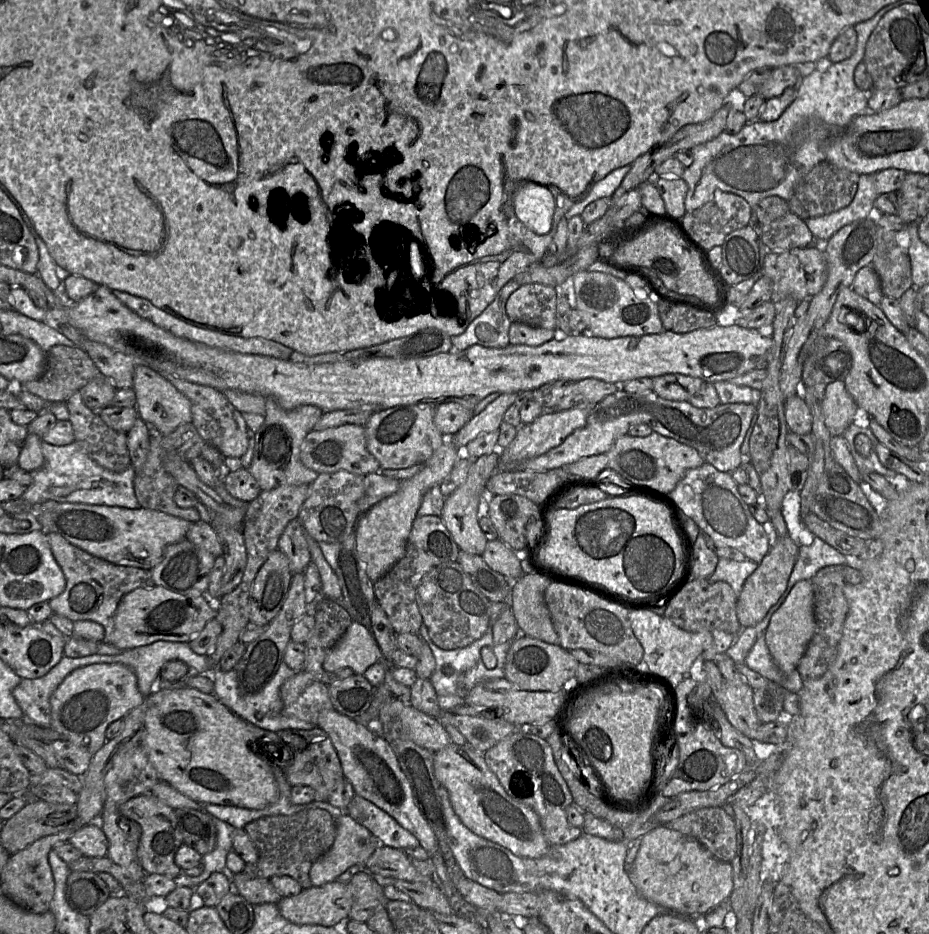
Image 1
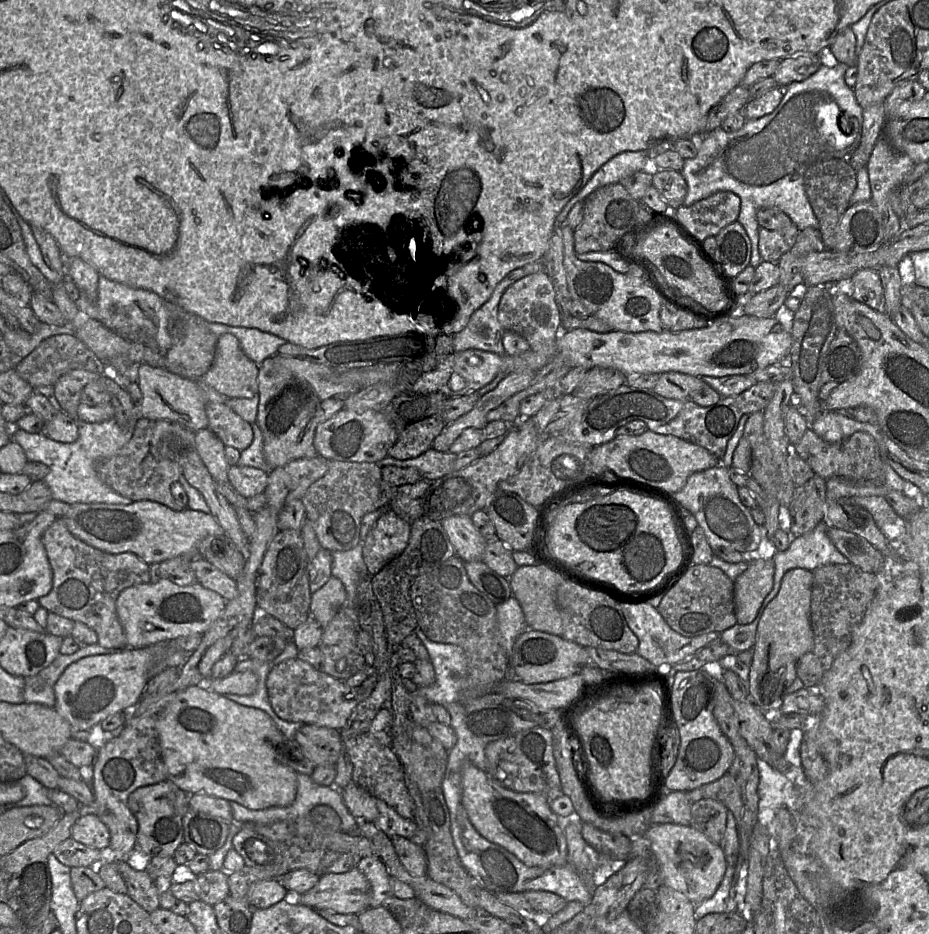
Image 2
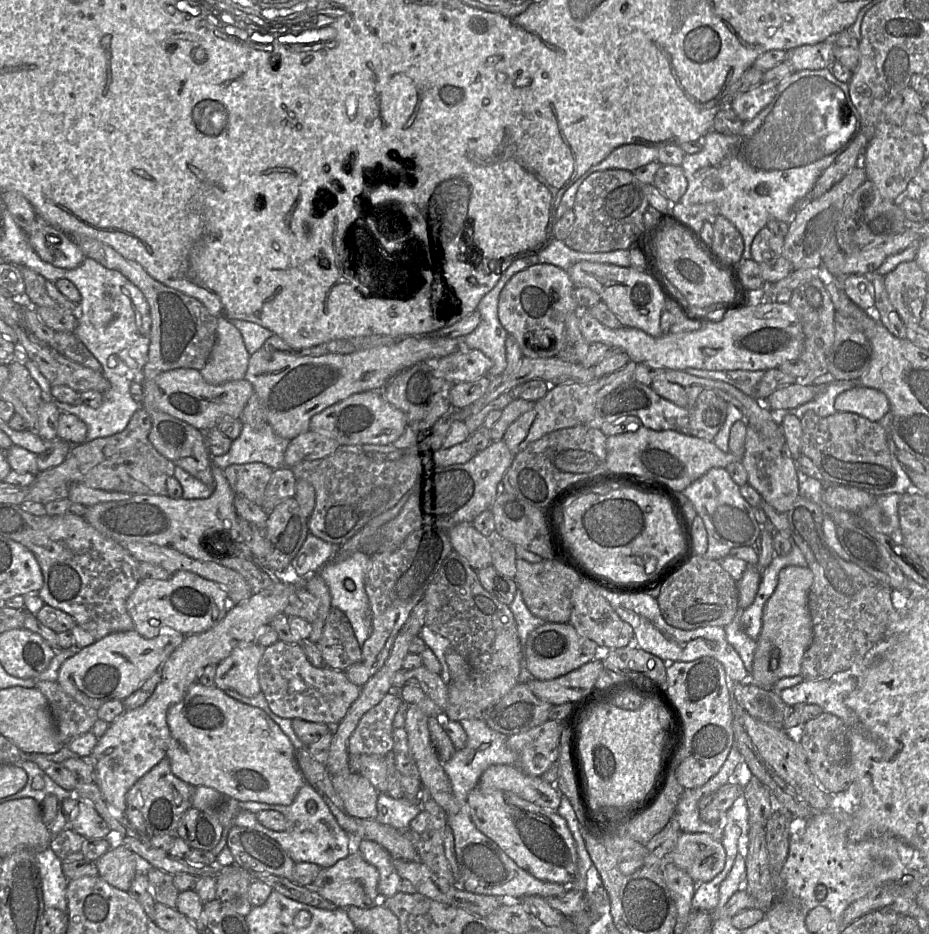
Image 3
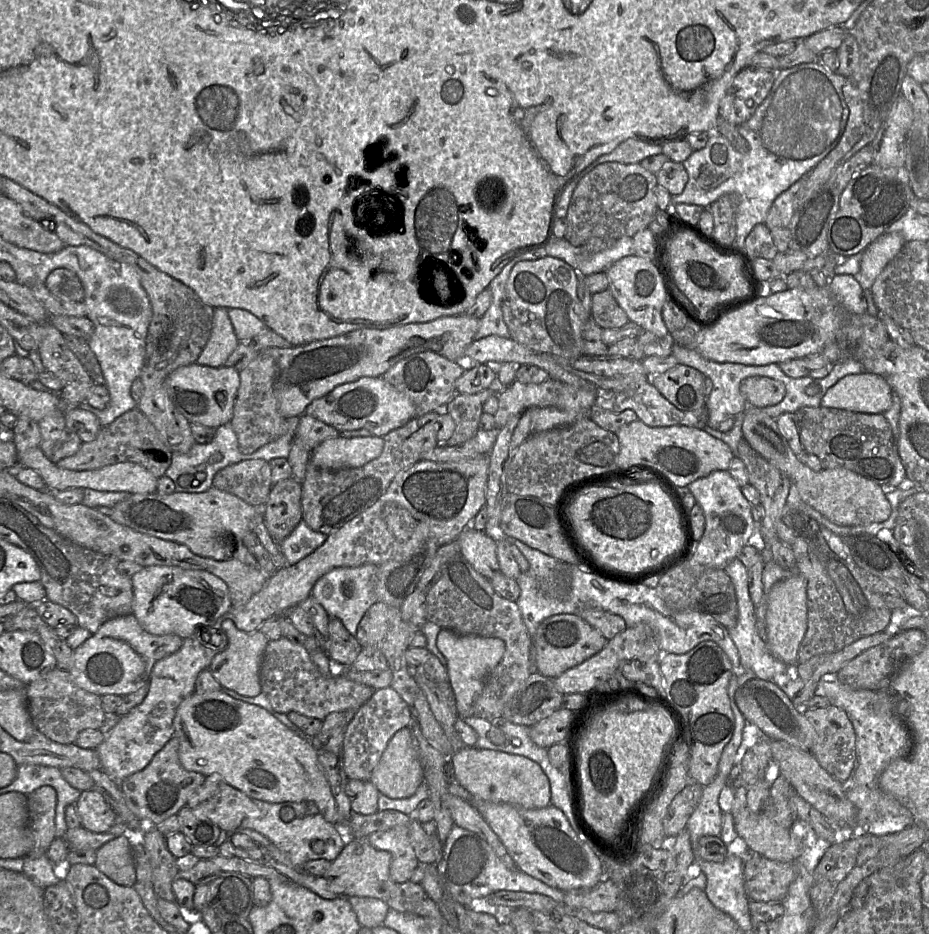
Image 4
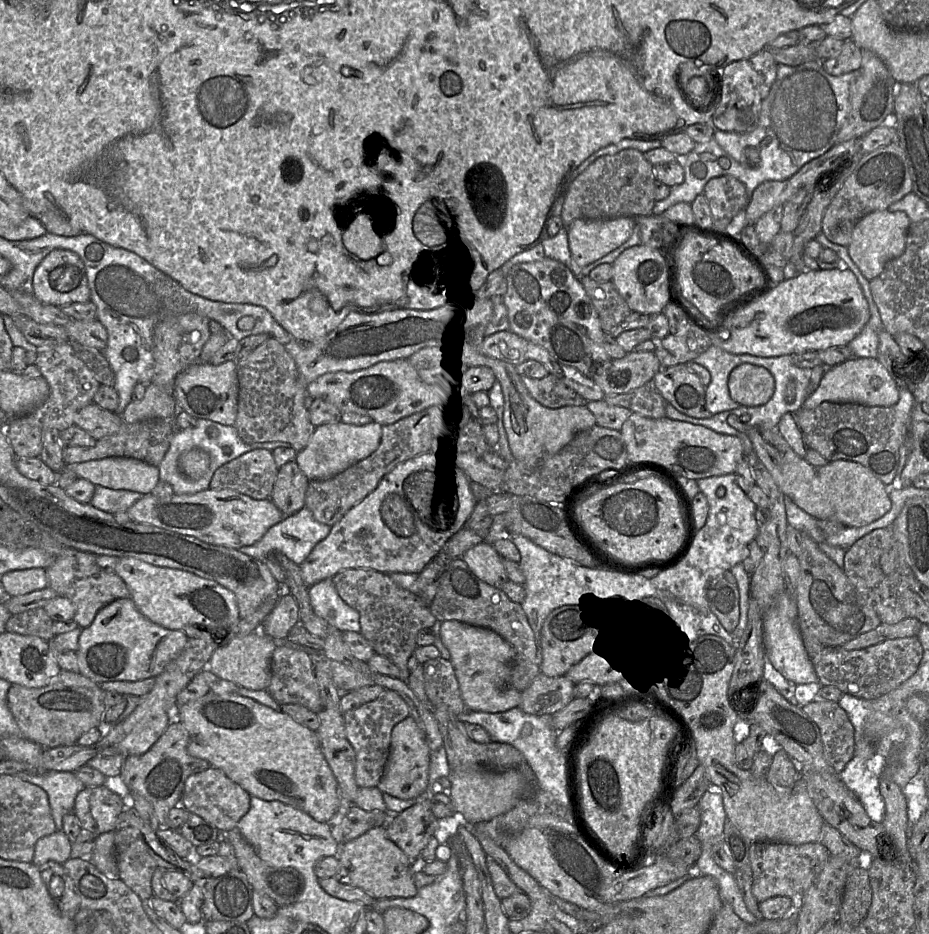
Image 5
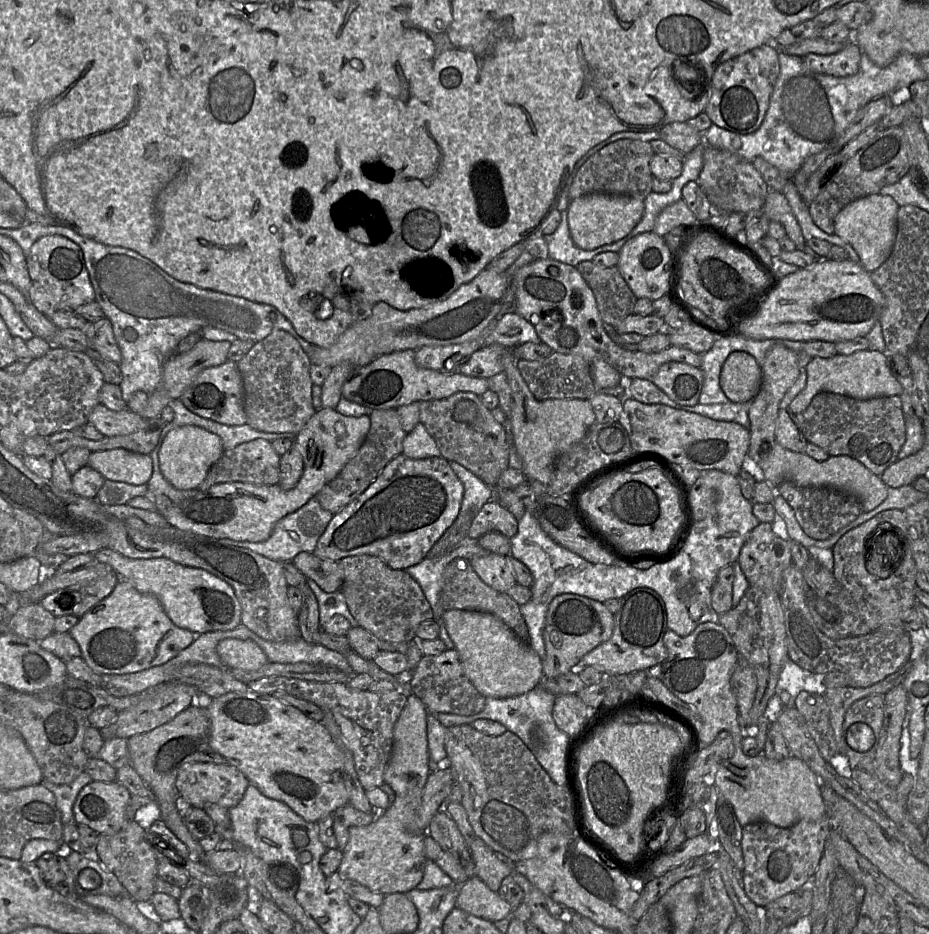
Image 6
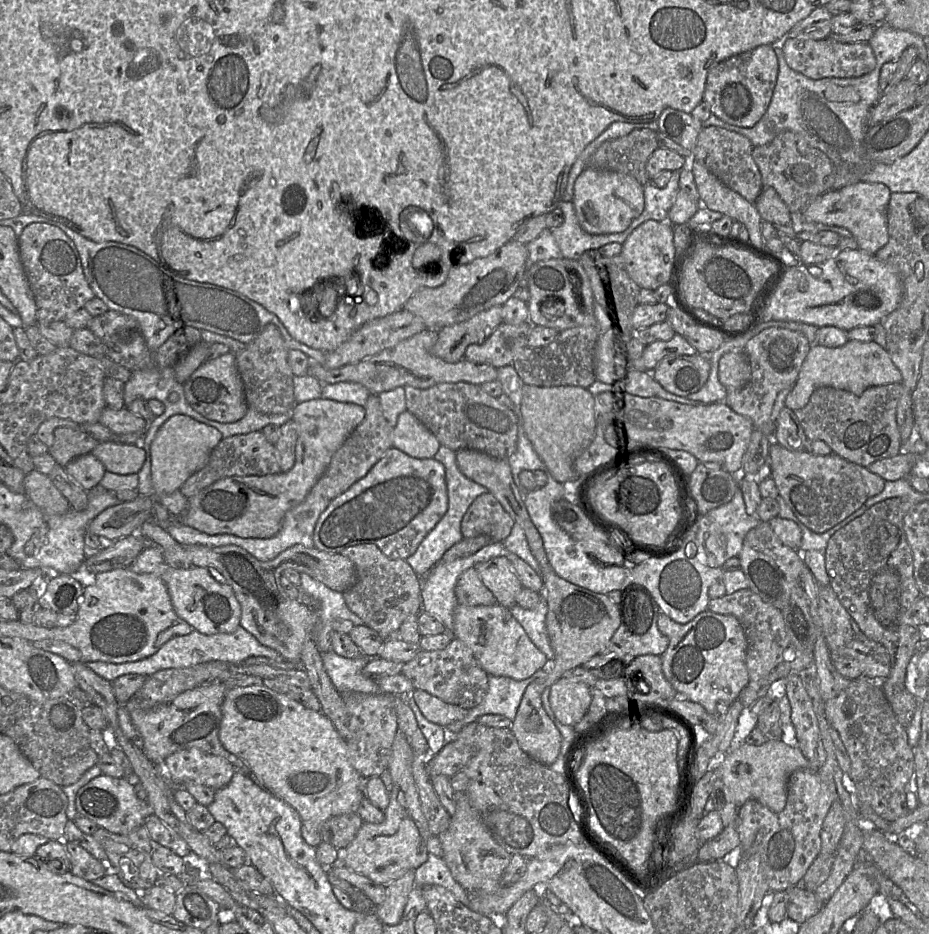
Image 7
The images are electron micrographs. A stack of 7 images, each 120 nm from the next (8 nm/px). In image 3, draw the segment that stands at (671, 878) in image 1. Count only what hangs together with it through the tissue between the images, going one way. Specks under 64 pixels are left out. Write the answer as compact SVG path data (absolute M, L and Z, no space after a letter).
M682 832L675 848L665 856L665 862L673 862L695 883L715 878L722 871L725 859L722 843L708 833Z

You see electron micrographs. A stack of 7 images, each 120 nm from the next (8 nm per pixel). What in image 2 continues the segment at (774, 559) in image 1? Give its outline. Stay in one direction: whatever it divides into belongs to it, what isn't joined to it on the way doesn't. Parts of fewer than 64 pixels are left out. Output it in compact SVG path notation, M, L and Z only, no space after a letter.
M757 559L734 581L734 611L737 623L751 624L774 583L772 559Z

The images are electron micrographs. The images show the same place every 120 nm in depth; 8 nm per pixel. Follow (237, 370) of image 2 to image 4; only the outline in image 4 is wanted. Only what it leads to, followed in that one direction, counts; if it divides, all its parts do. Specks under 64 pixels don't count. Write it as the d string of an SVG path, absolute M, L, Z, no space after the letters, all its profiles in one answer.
M215 308L211 335L197 364L214 368L225 366L239 343L227 309Z

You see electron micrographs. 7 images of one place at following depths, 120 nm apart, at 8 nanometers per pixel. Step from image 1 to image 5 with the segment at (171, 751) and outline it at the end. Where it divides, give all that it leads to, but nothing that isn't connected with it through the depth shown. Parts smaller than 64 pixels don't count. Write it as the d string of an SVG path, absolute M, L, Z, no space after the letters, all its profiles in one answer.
M209 692L180 706L176 720L188 731L188 753L208 761L211 767L222 770L251 796L268 801L281 801L321 823L326 823L335 813L340 800L340 789L324 757L318 735L316 731L299 724L288 714L238 694L218 695Z

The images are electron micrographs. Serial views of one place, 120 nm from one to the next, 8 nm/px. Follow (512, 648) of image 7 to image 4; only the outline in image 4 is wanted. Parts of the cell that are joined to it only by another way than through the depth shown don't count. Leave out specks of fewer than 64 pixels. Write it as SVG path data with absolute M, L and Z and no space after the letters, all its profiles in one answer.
M442 628L437 636L437 647L447 660L448 681L455 696L458 716L475 717L473 704L483 690L486 677L502 660L505 643L498 638L459 635Z

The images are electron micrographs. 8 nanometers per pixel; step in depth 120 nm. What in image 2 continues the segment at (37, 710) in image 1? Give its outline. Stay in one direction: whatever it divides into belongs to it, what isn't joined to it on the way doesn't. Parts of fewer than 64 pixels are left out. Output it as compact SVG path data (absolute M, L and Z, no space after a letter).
M96 643L81 647L75 653L70 655L60 653L39 673L25 678L25 686L23 689L24 702L38 703L47 707L54 707L55 683L70 664L87 656L108 654L108 652L114 652L117 650L119 649L103 648Z

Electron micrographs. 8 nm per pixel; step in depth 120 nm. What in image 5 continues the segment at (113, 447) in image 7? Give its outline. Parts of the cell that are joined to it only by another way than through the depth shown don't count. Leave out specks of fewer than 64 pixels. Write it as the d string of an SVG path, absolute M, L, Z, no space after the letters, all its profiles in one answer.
M108 457L99 460L68 464L77 478L84 478L95 486L114 490L130 490L150 494L159 482L159 469L143 461L128 457Z

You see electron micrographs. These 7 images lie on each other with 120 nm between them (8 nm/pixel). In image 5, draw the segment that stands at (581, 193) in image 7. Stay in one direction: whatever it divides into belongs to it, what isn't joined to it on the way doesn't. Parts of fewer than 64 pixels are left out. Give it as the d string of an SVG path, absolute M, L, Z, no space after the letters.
M635 217L575 220L567 228L573 259L570 270L581 281L582 269L625 243L632 235L635 226Z

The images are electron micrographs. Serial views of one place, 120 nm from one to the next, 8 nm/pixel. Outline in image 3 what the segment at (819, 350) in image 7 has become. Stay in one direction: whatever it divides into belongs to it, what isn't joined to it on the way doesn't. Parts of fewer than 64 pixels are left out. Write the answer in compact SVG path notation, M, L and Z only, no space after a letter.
M855 386L840 393L834 402L836 412L850 412L878 422L890 411L887 396L873 388Z

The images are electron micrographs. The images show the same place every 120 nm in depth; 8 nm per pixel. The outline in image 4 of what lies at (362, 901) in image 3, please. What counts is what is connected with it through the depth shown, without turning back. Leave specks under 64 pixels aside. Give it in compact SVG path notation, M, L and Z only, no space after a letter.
M355 838L344 846L324 877L339 897L369 897L385 902L398 889L398 884L390 878L390 862L390 853L374 848L367 838Z

